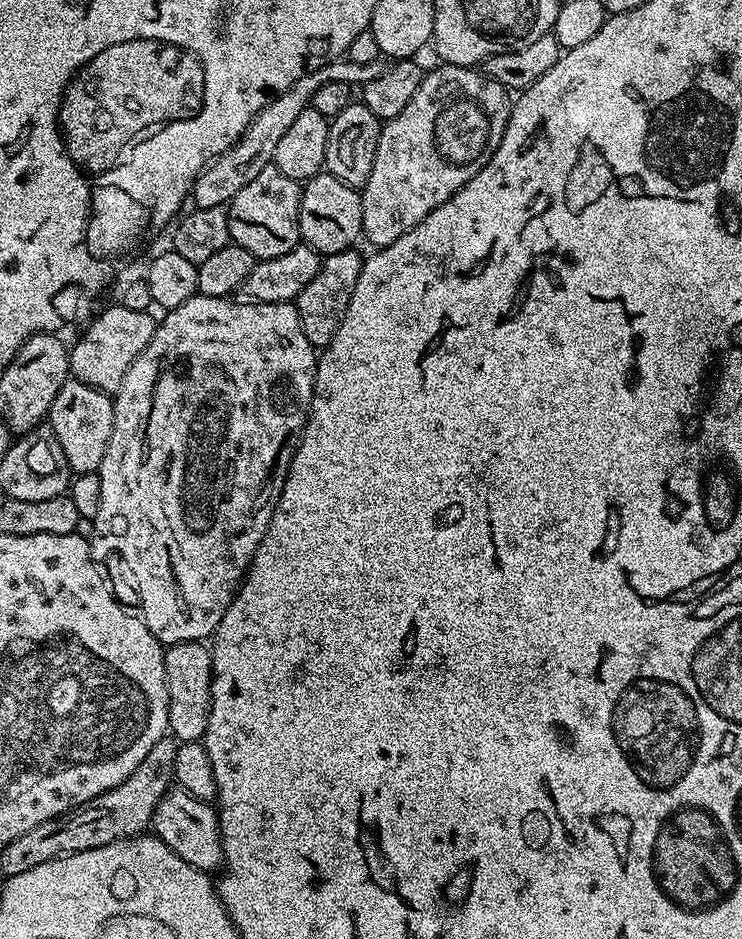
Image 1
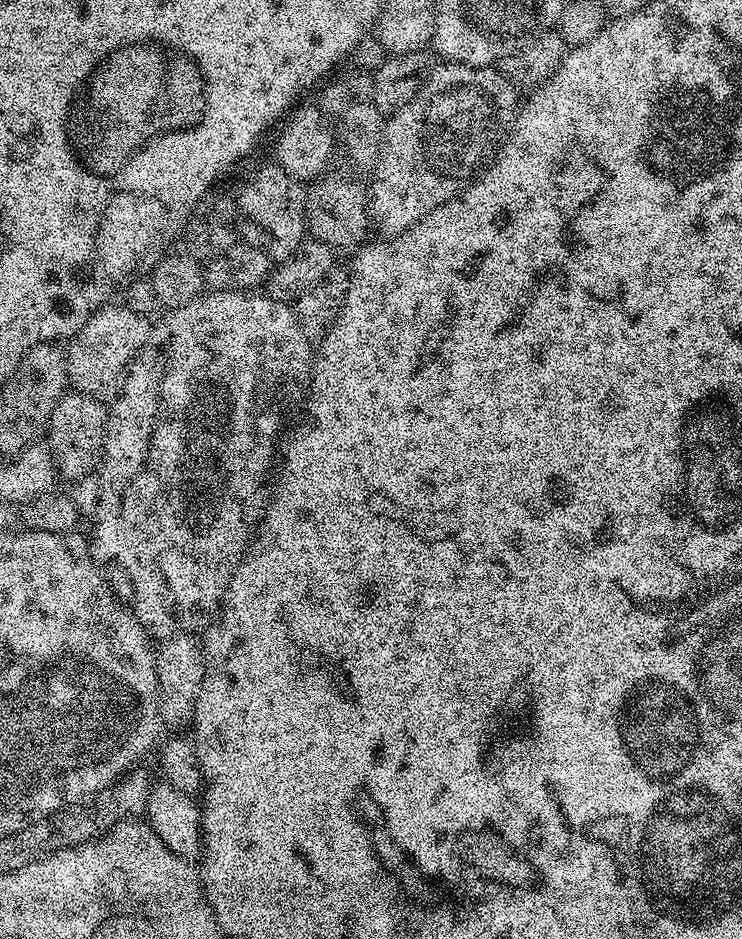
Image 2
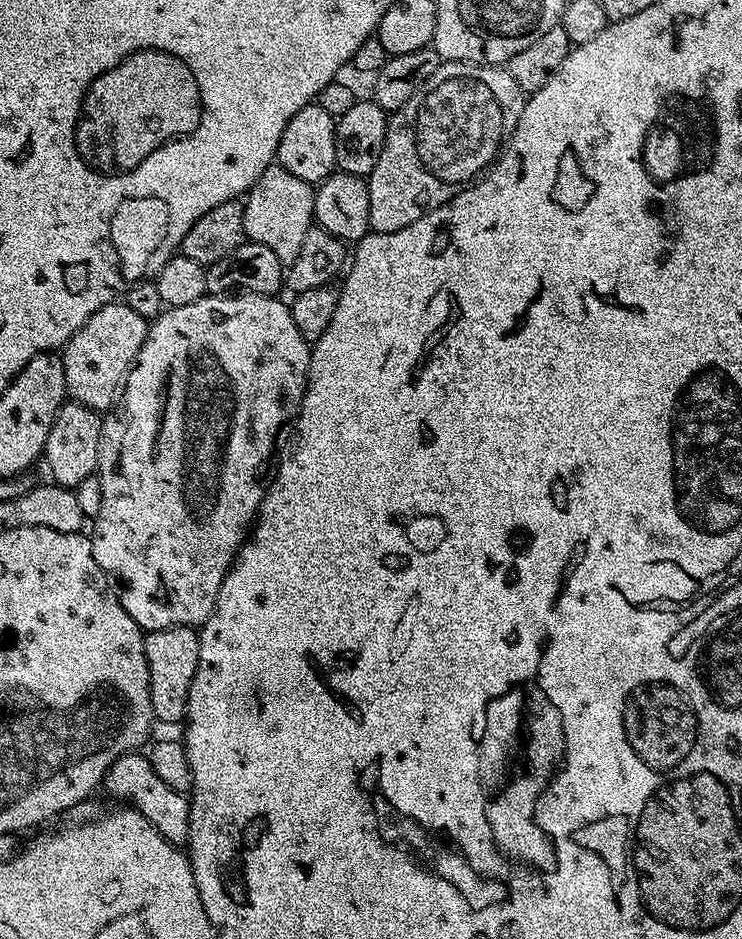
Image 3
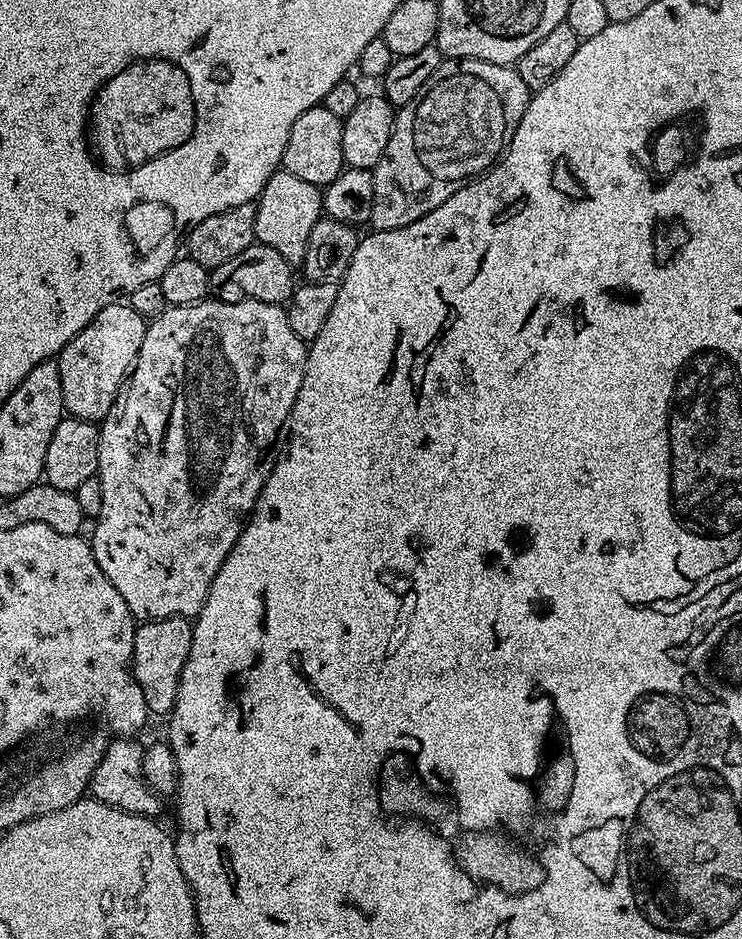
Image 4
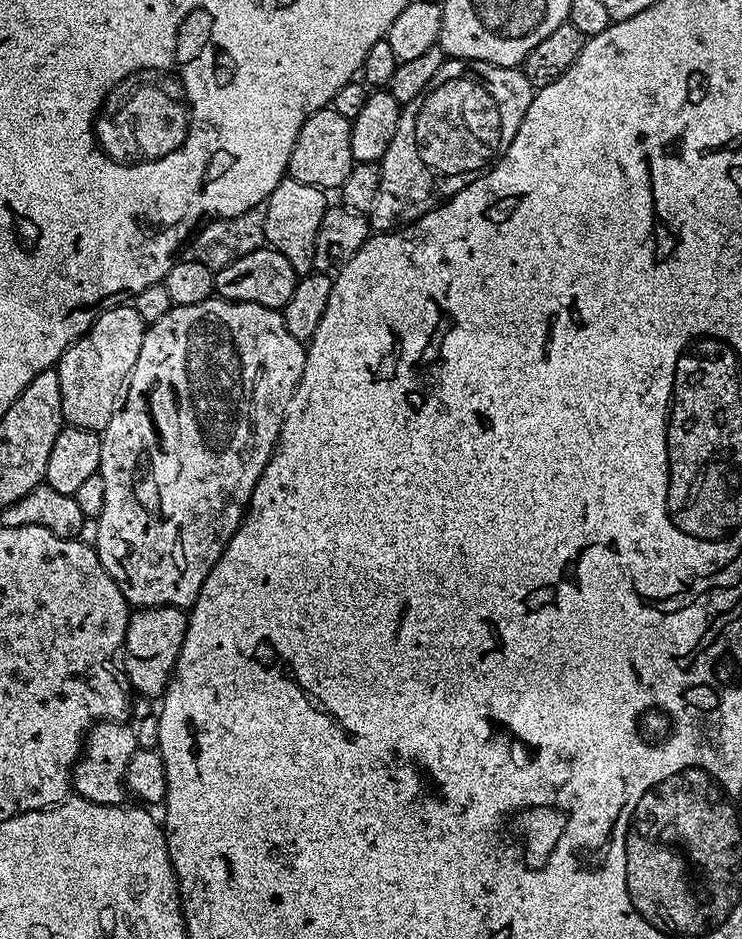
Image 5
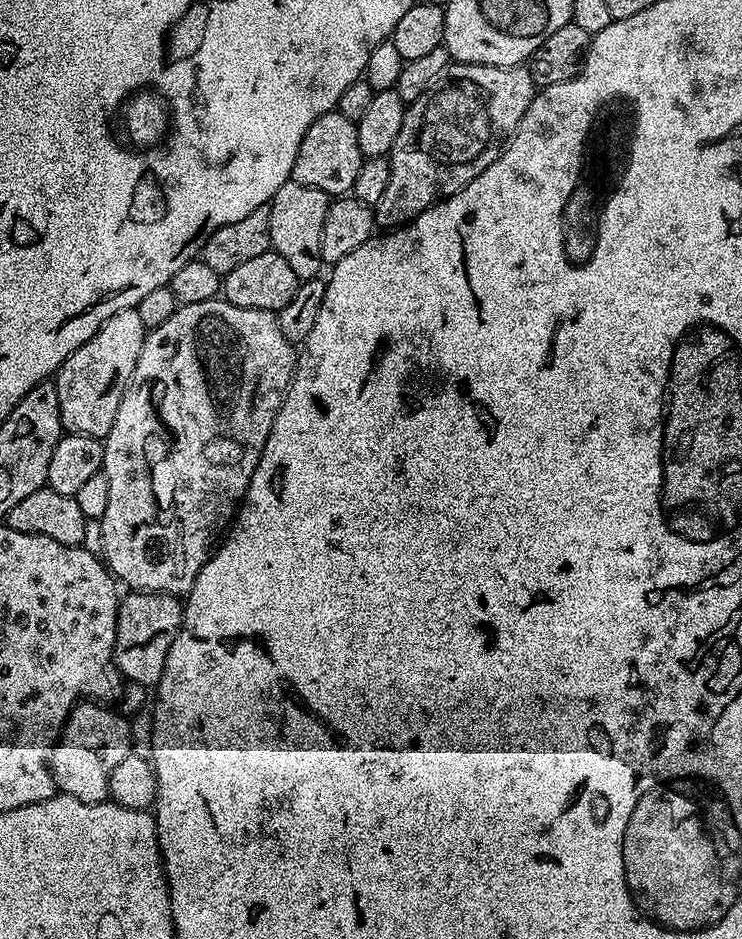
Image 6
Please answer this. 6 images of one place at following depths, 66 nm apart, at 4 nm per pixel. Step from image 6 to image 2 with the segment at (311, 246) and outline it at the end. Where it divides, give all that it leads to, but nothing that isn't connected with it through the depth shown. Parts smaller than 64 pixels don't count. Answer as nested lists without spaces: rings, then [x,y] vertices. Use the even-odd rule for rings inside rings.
[[[274,162],[262,165],[245,182],[240,197],[234,201],[239,239],[262,250],[262,254],[266,254],[273,262],[288,260],[306,238],[304,211],[307,197],[305,181],[290,178],[290,174],[286,174],[286,170],[282,170]]]

